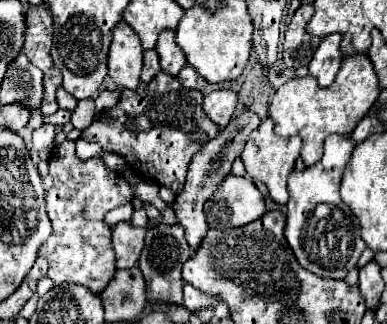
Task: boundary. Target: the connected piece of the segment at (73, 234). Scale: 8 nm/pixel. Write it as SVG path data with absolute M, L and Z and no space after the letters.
M64 140L54 150L60 152L56 156L52 154L48 160L48 176L54 180L54 186L46 192L46 212L52 222L52 234L40 246L38 256L48 260L48 276L56 284L82 284L90 292L100 294L116 272L112 232L102 220L106 212L128 204L132 190L118 172L106 168L100 156L88 162L76 160L74 142Z

